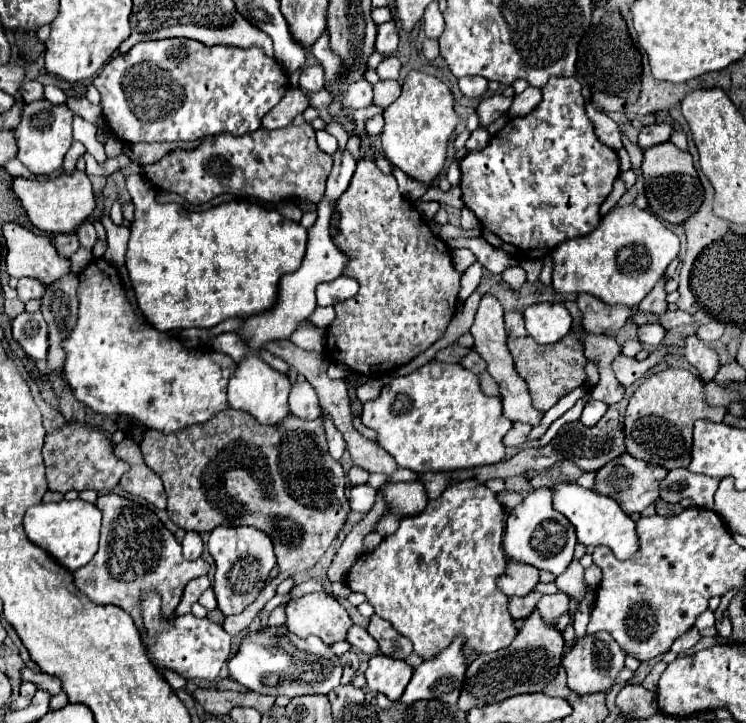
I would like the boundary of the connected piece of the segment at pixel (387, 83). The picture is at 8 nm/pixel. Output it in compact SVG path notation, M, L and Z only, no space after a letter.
M378 80L374 84L374 104L376 106L390 106L400 96L400 84L396 80Z

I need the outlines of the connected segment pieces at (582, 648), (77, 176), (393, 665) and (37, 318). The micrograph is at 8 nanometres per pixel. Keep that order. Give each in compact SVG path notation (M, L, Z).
M596 632L594 636L580 638L578 644L572 648L572 652L562 658L562 666L568 672L568 688L578 694L610 690L614 678L624 668L624 658L626 652L618 646L616 640L612 640L608 632Z
M74 170L72 174L62 174L58 178L14 178L12 182L12 190L14 194L20 198L30 222L42 230L42 232L50 232L50 234L58 234L58 232L74 232L96 208L94 202L94 192L92 192L92 182L86 176L86 172L78 172Z
M376 654L368 660L366 684L372 692L382 692L390 700L398 700L412 678L412 668L404 660Z
M22 312L12 320L12 334L34 360L44 360L48 354L48 328L42 312Z

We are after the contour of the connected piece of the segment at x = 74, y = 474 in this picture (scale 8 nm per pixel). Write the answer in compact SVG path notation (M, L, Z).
M68 422L64 428L56 428L46 434L42 456L46 462L46 478L50 490L62 494L68 490L112 490L130 468L124 460L114 456L114 444L106 432L80 422Z

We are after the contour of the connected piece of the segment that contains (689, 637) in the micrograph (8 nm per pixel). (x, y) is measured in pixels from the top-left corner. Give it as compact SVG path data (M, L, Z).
M690 628L686 634L682 634L682 638L674 640L674 644L672 644L672 648L670 648L670 650L672 650L672 652L676 652L676 654L682 654L682 652L690 650L698 640L700 640L698 630L696 630L696 628Z

